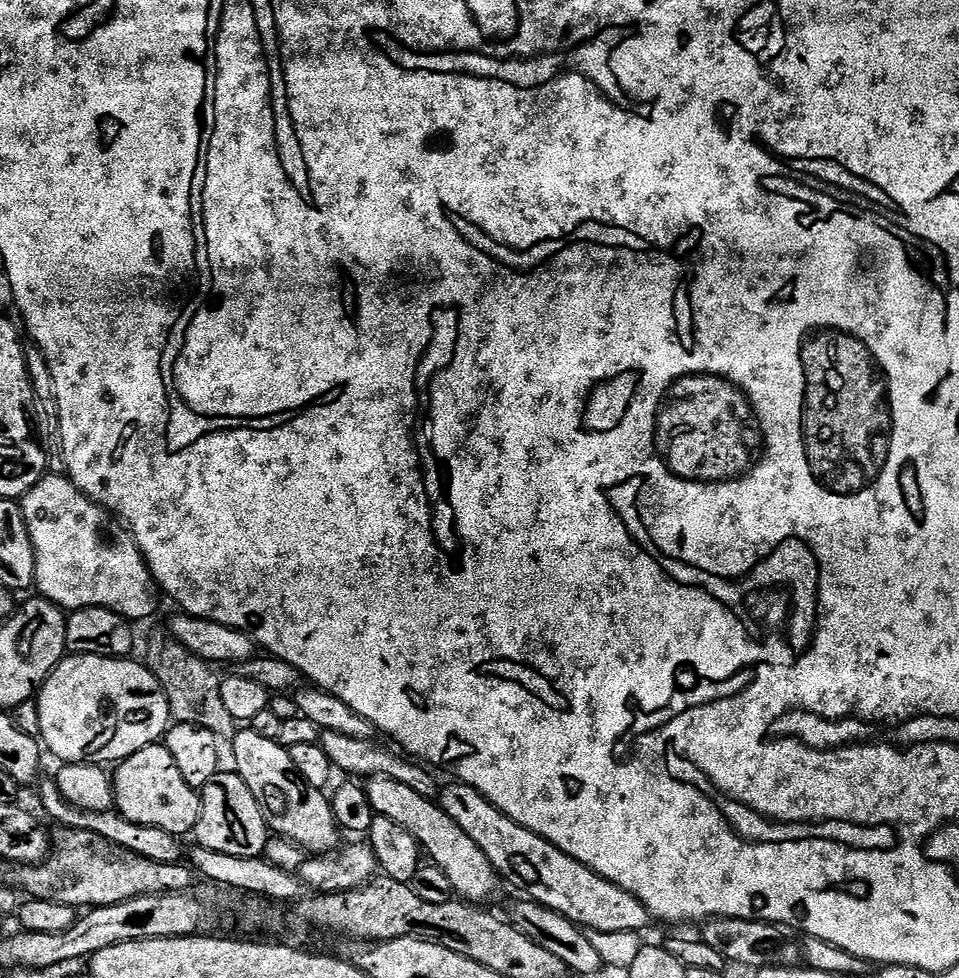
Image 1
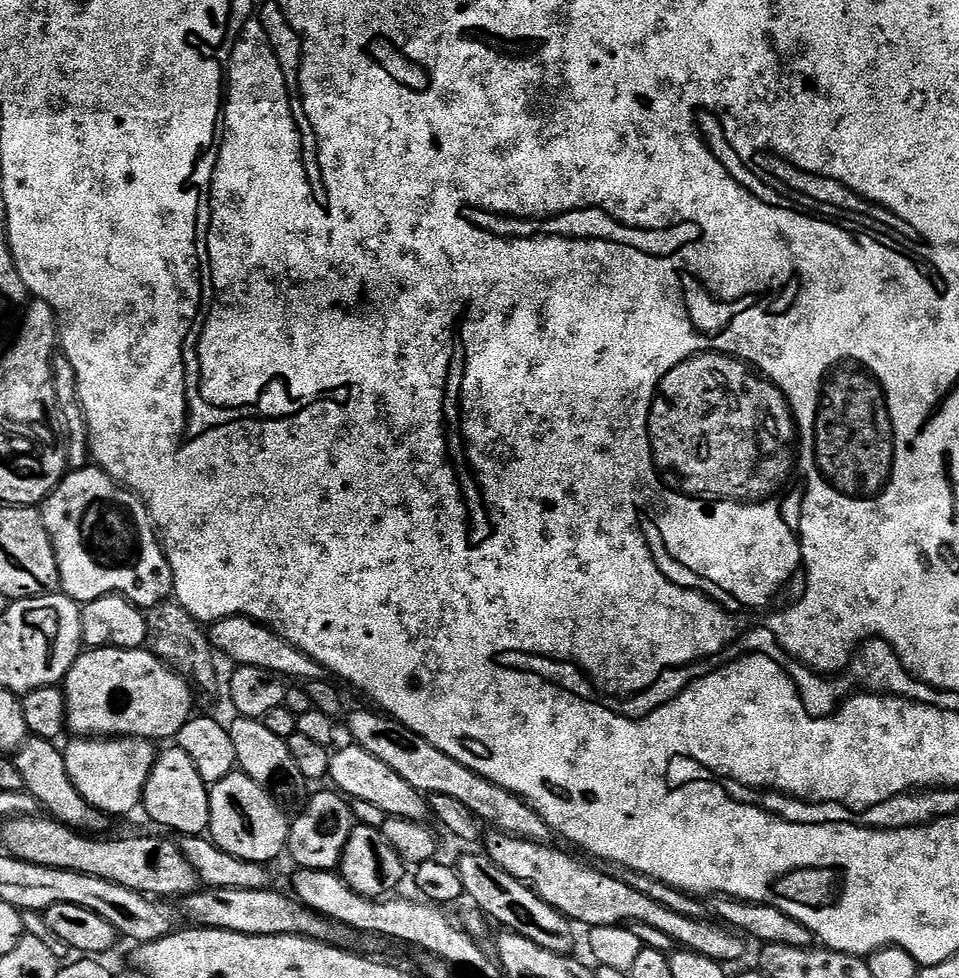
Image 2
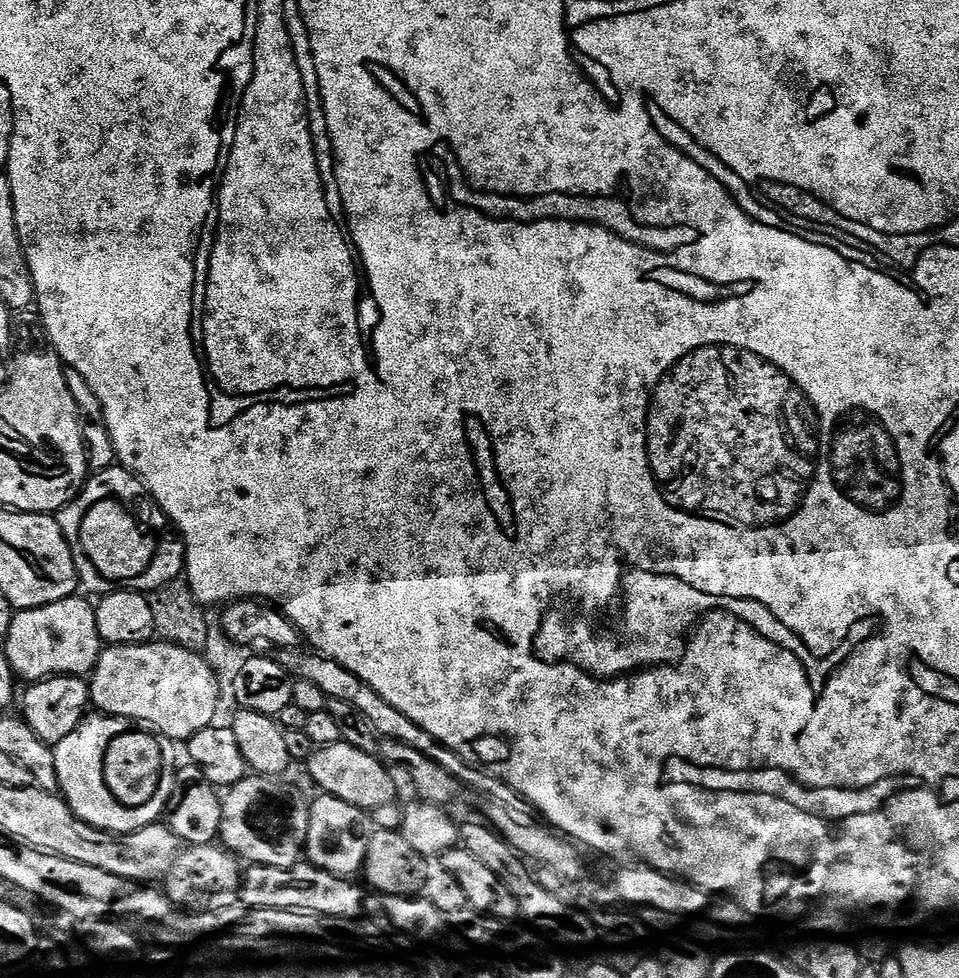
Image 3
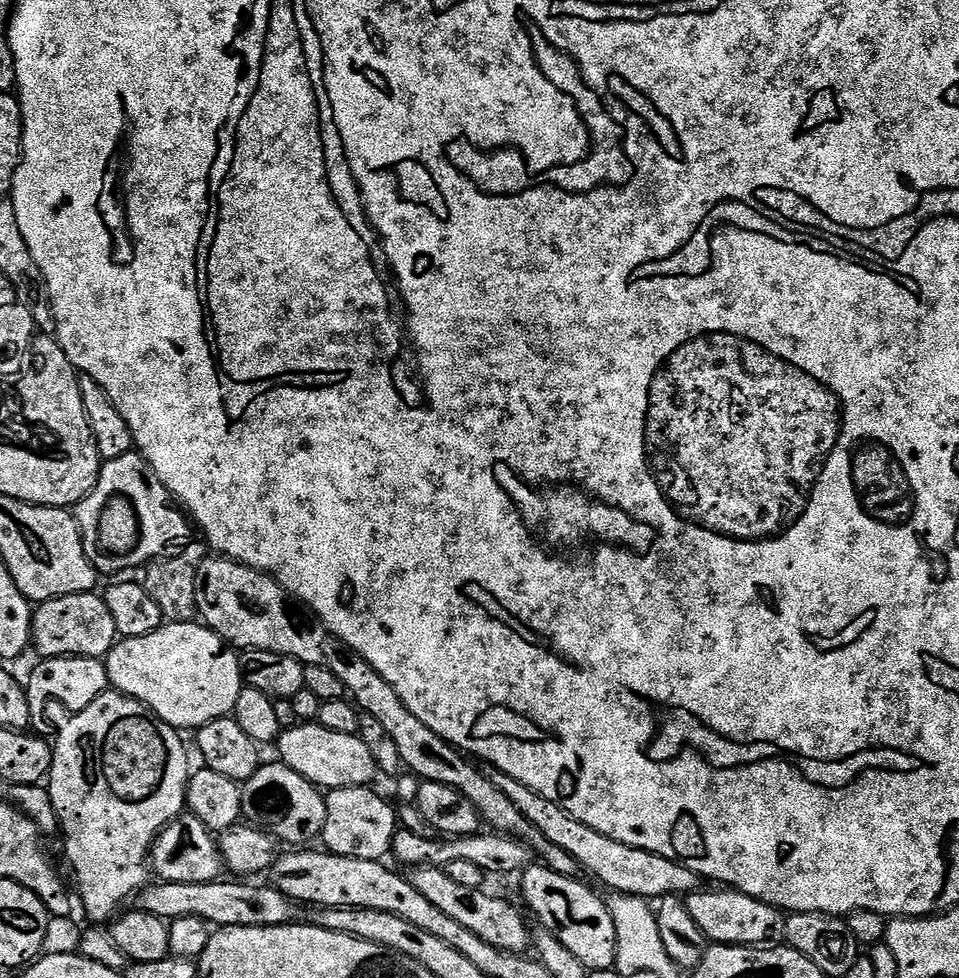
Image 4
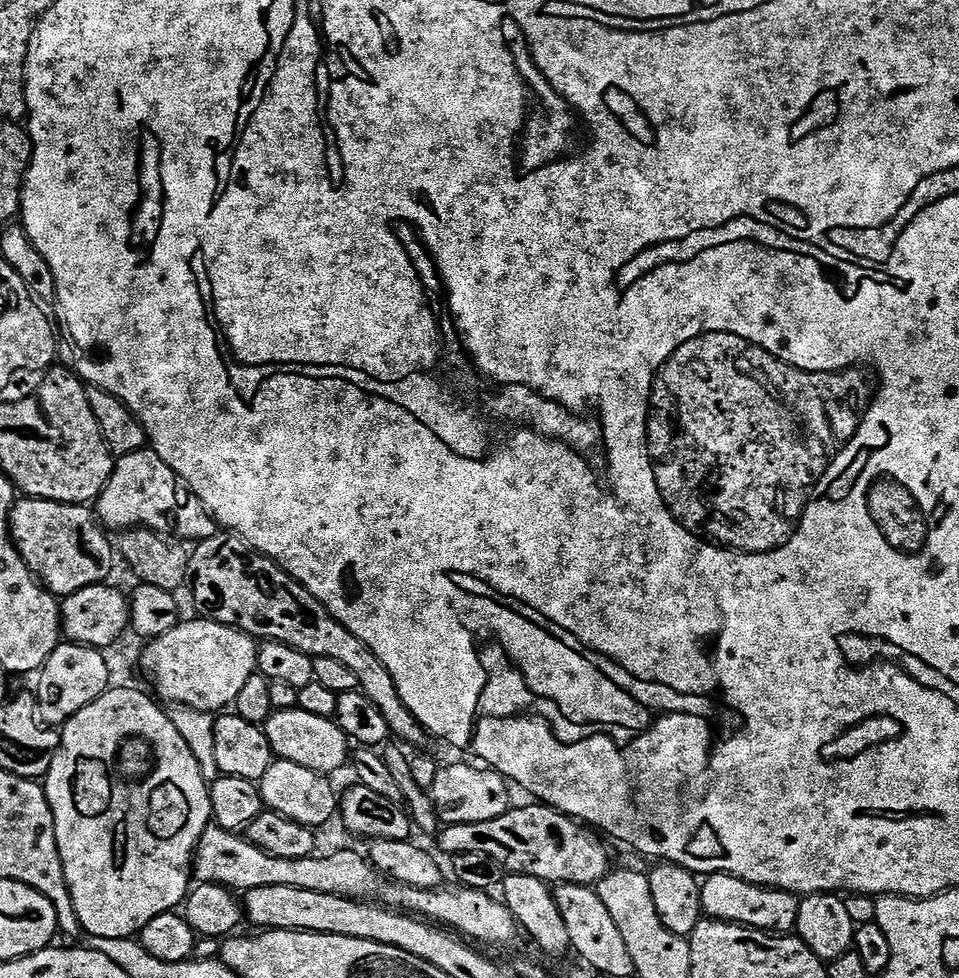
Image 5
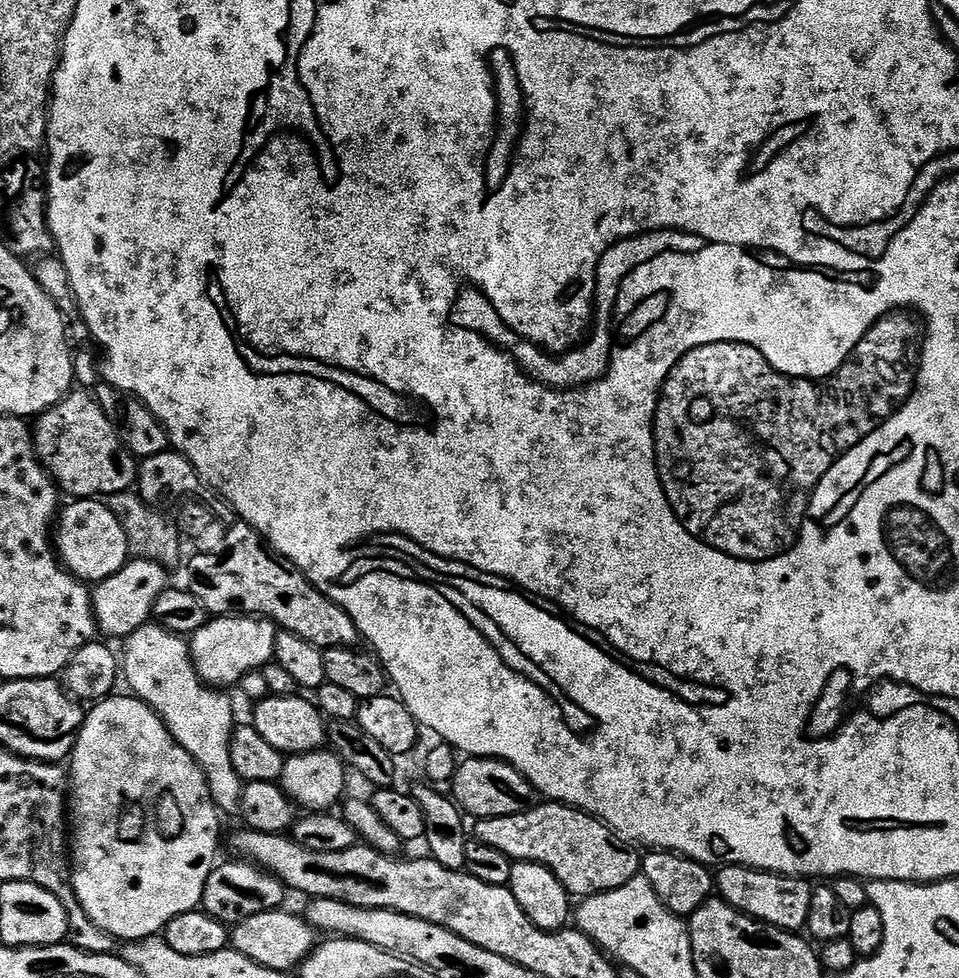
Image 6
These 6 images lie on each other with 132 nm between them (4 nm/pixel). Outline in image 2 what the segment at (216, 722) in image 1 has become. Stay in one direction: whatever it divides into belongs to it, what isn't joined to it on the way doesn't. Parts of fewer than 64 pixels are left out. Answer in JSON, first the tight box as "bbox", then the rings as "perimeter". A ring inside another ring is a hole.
{"bbox":[146,602,217,692],"perimeter":[[[175,602],[155,604],[146,612],[146,630],[148,631],[146,648],[159,660],[163,660],[168,667],[176,669],[181,676],[191,678],[199,691],[201,688],[204,692],[212,692],[216,688],[215,658],[217,657],[214,655],[209,633],[205,629],[203,632],[200,628],[203,628],[201,621],[195,620],[180,604]]]}

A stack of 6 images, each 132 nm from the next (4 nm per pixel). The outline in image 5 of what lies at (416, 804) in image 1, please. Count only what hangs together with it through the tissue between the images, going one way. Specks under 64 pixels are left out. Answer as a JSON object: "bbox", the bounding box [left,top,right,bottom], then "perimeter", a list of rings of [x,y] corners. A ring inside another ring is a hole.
{"bbox":[262,707,350,774],"perimeter":[[[294,707],[288,712],[273,711],[272,717],[262,727],[279,759],[298,762],[298,766],[306,766],[306,770],[325,774],[339,773],[349,763],[350,741],[335,719],[318,718],[318,714],[306,714]]]}

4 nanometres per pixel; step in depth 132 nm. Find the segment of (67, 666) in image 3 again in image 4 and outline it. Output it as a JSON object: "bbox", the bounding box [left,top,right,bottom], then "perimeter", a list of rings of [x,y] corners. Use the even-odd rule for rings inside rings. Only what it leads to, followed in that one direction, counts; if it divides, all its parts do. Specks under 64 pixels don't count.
{"bbox":[32,591,117,658],"perimeter":[[[95,591],[79,592],[57,600],[45,600],[35,609],[32,618],[32,644],[44,658],[53,656],[104,658],[116,644],[117,639],[114,618],[110,618],[110,610],[103,595]]]}

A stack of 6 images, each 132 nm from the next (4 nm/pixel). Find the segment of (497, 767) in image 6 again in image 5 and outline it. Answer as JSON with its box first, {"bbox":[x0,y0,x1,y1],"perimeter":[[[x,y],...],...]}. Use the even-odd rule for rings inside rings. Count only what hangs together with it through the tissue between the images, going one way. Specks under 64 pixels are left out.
{"bbox":[430,764,513,825],"perimeter":[[[452,764],[449,768],[441,767],[437,771],[430,795],[441,825],[490,822],[490,818],[498,818],[513,807],[513,789],[503,774],[494,772],[487,766],[472,764]]]}

